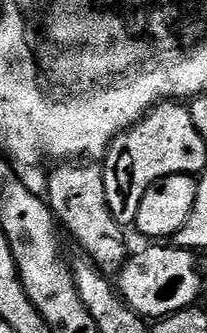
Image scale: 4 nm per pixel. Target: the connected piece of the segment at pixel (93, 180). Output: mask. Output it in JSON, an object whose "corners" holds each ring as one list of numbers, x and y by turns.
{"corners":[[57,165,48,178,46,201,59,225,68,229,68,234,84,249,83,257,109,276,119,275,130,257,130,249,124,243,125,227,114,220,110,204,106,200,104,171,96,166]]}

